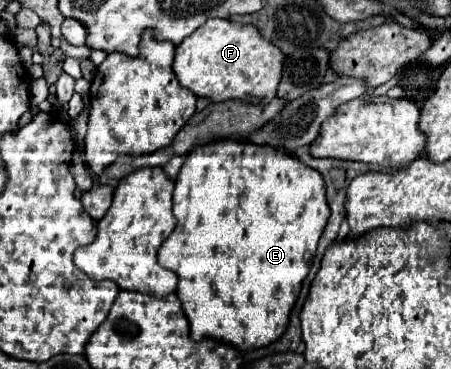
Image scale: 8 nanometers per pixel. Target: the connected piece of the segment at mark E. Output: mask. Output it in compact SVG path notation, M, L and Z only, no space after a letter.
M239 139L199 145L185 157L175 179L173 213L177 227L161 243L157 263L179 277L175 293L189 319L191 337L195 341L209 337L231 345L239 353L277 341L287 329L289 313L329 219L321 175L285 151L249 145Z

